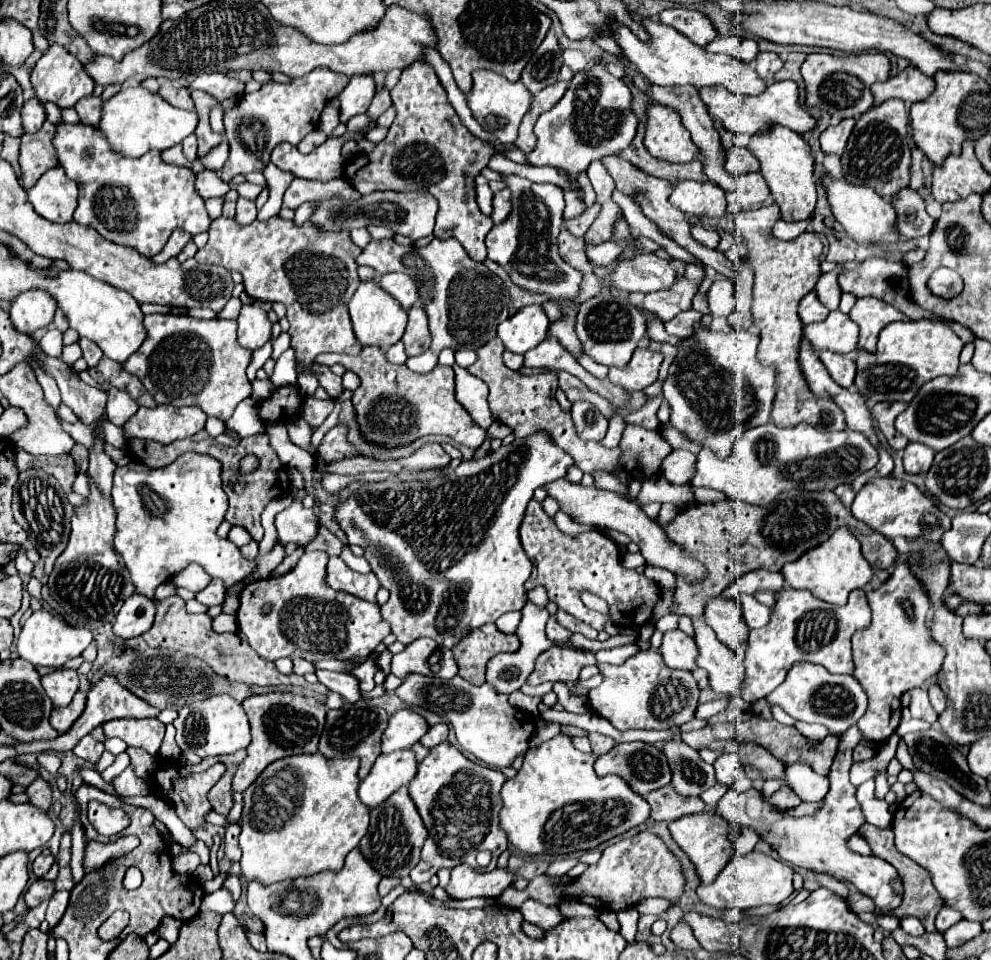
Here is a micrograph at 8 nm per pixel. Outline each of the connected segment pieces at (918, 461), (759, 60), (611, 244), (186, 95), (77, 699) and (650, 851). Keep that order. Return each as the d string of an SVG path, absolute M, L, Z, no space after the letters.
M909 443L903 451L903 463L907 473L927 473L933 463L935 451L923 443Z
M759 53L755 57L755 69L757 73L767 81L771 83L773 81L773 75L783 67L783 61L777 53Z
M585 241L585 253L587 253L589 263L601 267L601 265L613 263L623 253L623 247L615 241L607 241L607 243L601 243L601 245L591 245L591 243Z
M161 81L161 89L159 89L159 95L171 103L173 107L179 107L179 109L193 109L193 99L191 99L191 93L187 87L175 87L171 81Z
M77 691L73 701L67 705L67 707L55 707L53 713L51 713L51 725L59 731L59 733L65 733L75 721L77 717L83 713L85 709L85 693L83 691Z
M643 831L631 839L623 839L623 841L609 845L601 853L601 859L597 863L589 865L583 875L579 875L567 885L559 887L547 875L541 875L529 881L525 891L507 887L505 893L499 897L499 901L507 907L521 905L527 899L533 899L533 901L539 901L551 907L559 907L569 901L579 901L579 903L587 903L595 907L599 913L601 911L615 913L615 911L635 907L639 901L649 899L649 897L663 897L667 901L677 901L683 895L683 887L685 887L685 875L683 875L683 869L677 857L667 849L667 845L663 843L659 835Z

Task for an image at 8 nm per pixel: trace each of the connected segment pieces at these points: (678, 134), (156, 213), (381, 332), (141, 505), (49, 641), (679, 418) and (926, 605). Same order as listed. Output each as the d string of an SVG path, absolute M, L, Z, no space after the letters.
M651 103L647 107L647 127L643 143L653 157L671 163L687 163L695 155L699 155L699 149L683 127L679 113L657 103Z
M61 123L57 125L57 135L53 141L59 153L59 165L65 169L67 177L71 177L79 185L79 207L75 209L73 219L81 225L93 227L107 241L123 247L133 247L143 257L153 257L165 247L173 229L181 227L191 235L197 235L209 229L209 213L205 209L203 199L195 193L195 187L193 187L195 175L185 167L163 163L159 157L161 153L151 151L139 159L123 157L121 153L115 153L111 145L107 145L107 139L99 129L89 125Z
M363 281L355 295L349 301L349 313L353 321L353 331L363 345L379 345L389 347L403 337L407 325L407 313L389 293L385 293L377 281Z
M187 452L163 469L149 469L147 465L141 463L129 463L125 467L117 467L111 497L113 505L117 505L115 549L121 553L131 573L135 593L155 599L155 589L161 583L173 579L175 573L179 573L189 563L197 563L211 577L223 579L225 587L235 585L255 569L255 561L243 559L235 543L217 537L217 525L221 525L227 513L227 495L223 493L221 487L221 463L213 457Z
M41 607L41 609L33 611L33 615L25 621L25 625L19 633L19 639L17 639L17 651L19 651L21 659L33 663L35 667L45 665L45 667L59 669L59 667L63 667L65 661L81 655L91 641L93 641L93 633L87 627L73 627L67 621L55 617L51 611Z
M701 325L695 327L691 339L683 339L677 347L677 359L669 369L669 377L663 385L663 397L671 407L671 423L687 435L691 441L701 443L703 447L713 449L719 457L729 457L735 437L739 437L745 429L763 425L769 421L773 397L775 397L775 371L771 367L763 367L755 353L757 353L759 337L749 331L735 331L719 333L719 331L705 331Z
M903 561L893 565L891 575L883 585L867 593L867 601L873 611L871 623L867 629L859 629L851 639L855 663L853 677L869 697L869 707L857 727L865 743L881 745L895 733L901 721L901 695L921 687L941 669L945 649L929 635L925 625L931 609L929 597Z

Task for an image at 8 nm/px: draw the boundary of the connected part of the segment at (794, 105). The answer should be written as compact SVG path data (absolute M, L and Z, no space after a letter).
M775 81L767 87L765 93L757 97L741 97L723 87L705 87L701 89L701 99L707 105L709 115L715 117L715 121L723 123L735 135L737 133L749 133L749 135L765 133L775 125L783 125L799 135L805 135L817 125L817 119L803 105L799 105L799 87L795 81Z

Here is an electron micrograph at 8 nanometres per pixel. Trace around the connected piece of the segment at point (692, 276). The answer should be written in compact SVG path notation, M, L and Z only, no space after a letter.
M701 262L699 264L686 264L683 277L677 277L669 289L661 289L661 291L645 295L645 299L641 303L641 311L645 313L647 319L657 317L659 321L667 323L677 313L691 309L691 299L697 293L697 289L705 277Z

